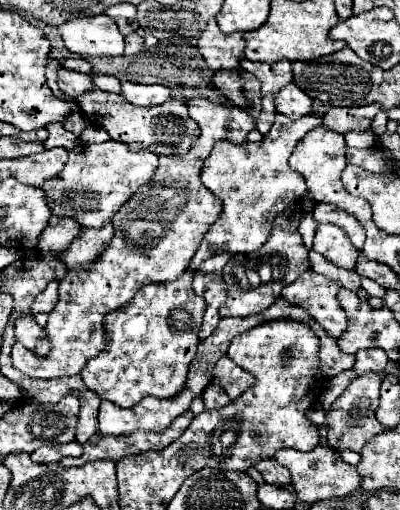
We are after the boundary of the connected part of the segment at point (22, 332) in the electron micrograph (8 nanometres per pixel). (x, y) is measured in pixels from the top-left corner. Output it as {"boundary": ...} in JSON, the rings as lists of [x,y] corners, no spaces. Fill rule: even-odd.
{"boundary":[[[20,316],[16,320],[16,340],[22,342],[28,350],[34,350],[36,342],[44,336],[44,328],[36,324],[34,316]]]}

